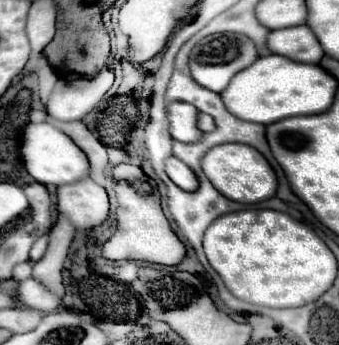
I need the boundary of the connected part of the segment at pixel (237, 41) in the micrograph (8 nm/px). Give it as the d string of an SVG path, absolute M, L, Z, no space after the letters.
M214 33L204 37L190 53L190 73L194 81L214 93L222 93L224 87L230 83L230 79L244 67L252 65L252 61L258 59L258 51L254 43L246 35L238 33Z

